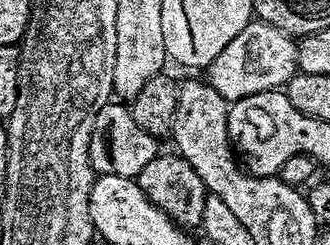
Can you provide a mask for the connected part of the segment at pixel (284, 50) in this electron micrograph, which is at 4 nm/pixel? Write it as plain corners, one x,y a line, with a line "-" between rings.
253,18
246,29
242,29
242,33
238,33
238,37
234,37
234,41
230,41
218,57
214,57
212,64
206,68
206,81
229,101
283,88
298,71
296,45
297,40
282,29

